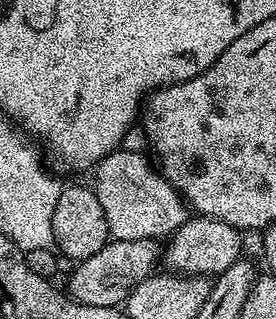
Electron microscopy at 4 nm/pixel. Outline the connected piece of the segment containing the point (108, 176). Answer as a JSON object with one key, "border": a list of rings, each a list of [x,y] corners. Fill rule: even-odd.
{"border":[[[111,152],[109,156],[101,158],[94,171],[94,195],[102,206],[102,214],[106,214],[111,239],[168,238],[189,219],[190,209],[180,191],[164,177],[164,173],[158,170],[157,165],[144,152]]]}

